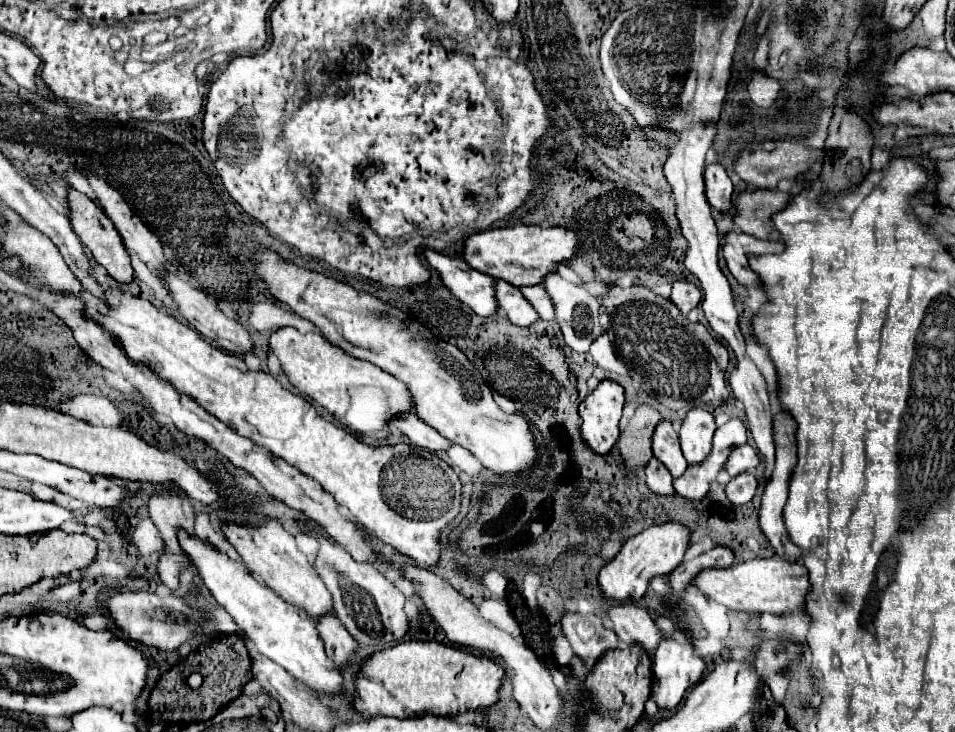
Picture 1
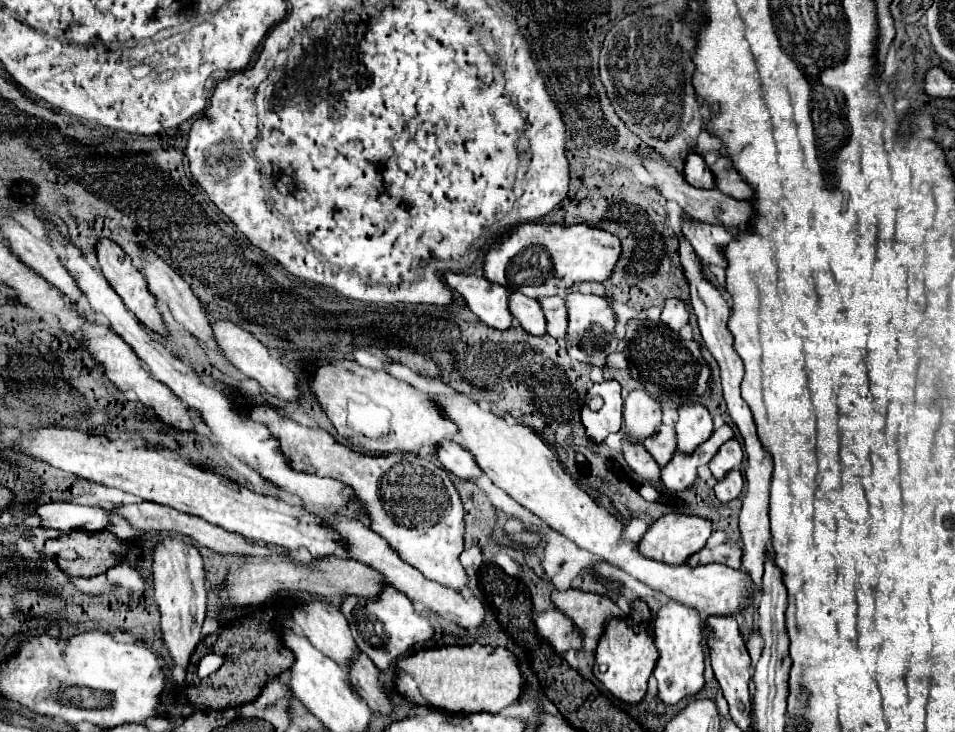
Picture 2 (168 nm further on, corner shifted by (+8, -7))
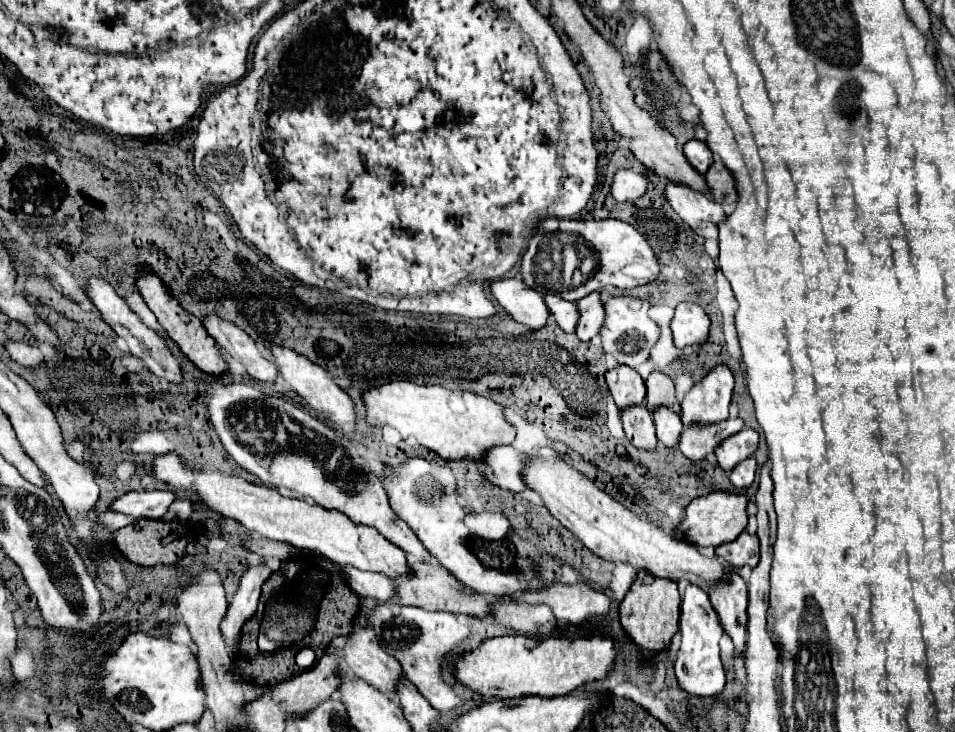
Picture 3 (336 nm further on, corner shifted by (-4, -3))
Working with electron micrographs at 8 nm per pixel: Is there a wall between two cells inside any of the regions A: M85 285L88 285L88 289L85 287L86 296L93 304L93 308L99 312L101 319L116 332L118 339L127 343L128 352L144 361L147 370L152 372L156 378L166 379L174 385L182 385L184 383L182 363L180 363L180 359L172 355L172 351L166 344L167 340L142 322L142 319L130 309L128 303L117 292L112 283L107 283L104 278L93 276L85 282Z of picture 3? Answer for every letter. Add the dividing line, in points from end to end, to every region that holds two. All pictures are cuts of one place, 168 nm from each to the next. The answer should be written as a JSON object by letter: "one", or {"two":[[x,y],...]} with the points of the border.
{"A":"one"}

